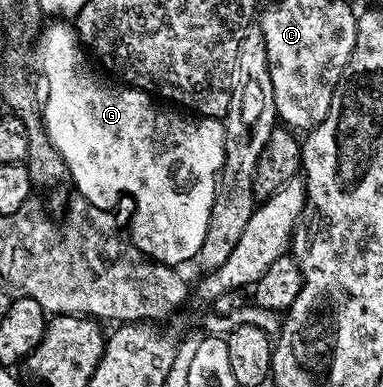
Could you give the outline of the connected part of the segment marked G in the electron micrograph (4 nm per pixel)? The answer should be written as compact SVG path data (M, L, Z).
M62 19L51 21L54 22L38 37L38 65L42 68L43 79L46 80L46 101L44 97L40 105L40 112L42 124L46 126L46 133L50 136L50 141L60 151L60 155L68 167L73 188L74 185L78 188L76 190L77 196L101 209L113 210L115 208L114 204L127 193L134 200L134 218L130 221L128 237L129 240L133 241L135 247L140 252L145 253L147 257L151 257L153 261L160 261L163 265L171 267L182 267L185 261L192 259L194 261L199 256L201 244L204 243L205 231L208 230L209 216L212 213L212 203L218 187L219 173L224 163L225 127L223 122L216 117L191 115L181 108L171 107L169 104L163 103L157 96L146 93L143 89L131 89L129 85L119 83L109 76L103 75L92 64L87 50L82 42L78 40L77 28L73 24L65 25L62 22L65 20Z

